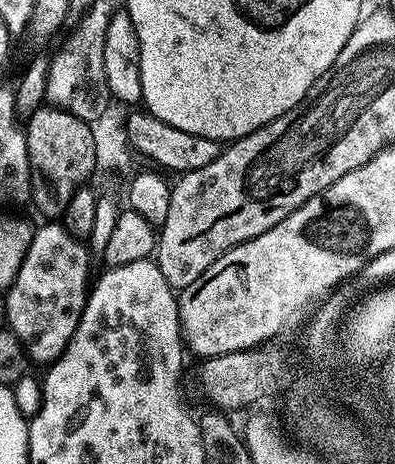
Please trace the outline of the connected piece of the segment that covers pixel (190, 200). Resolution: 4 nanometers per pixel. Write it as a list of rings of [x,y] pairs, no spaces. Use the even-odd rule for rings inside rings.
[[[325,128],[317,130],[313,138],[315,150],[319,152],[313,162],[299,174],[299,182],[287,186],[287,192],[269,202],[247,202],[241,192],[241,174],[245,170],[247,160],[247,144],[242,140],[234,140],[207,166],[194,172],[184,173],[178,184],[172,185],[169,197],[171,206],[167,206],[167,218],[159,225],[155,259],[163,278],[175,290],[191,286],[211,262],[215,262],[227,250],[245,244],[251,238],[271,230],[287,214],[291,214],[303,202],[318,196],[327,186],[339,182],[343,174],[363,166],[377,151],[373,148],[341,148],[341,144],[321,144],[321,136],[325,136]],[[315,160],[325,160],[315,162]]]

